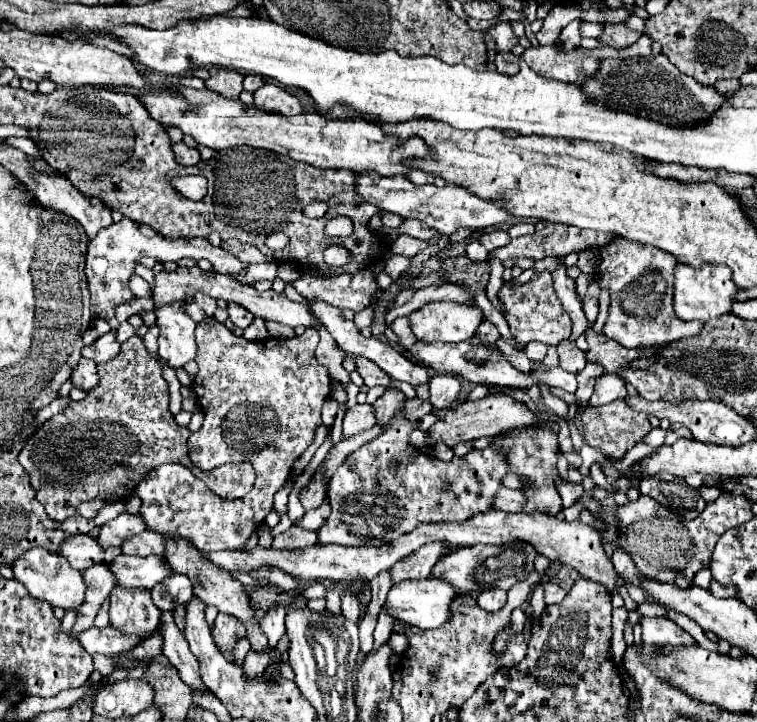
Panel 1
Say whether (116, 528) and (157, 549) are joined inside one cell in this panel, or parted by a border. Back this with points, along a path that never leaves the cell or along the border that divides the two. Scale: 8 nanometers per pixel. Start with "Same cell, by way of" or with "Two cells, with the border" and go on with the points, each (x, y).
Two cells, with the border (121, 547), (123, 541), (127, 540), (127, 537), (132, 537), (138, 535), (139, 533), (143, 533), (143, 531), (146, 531), (148, 528)

